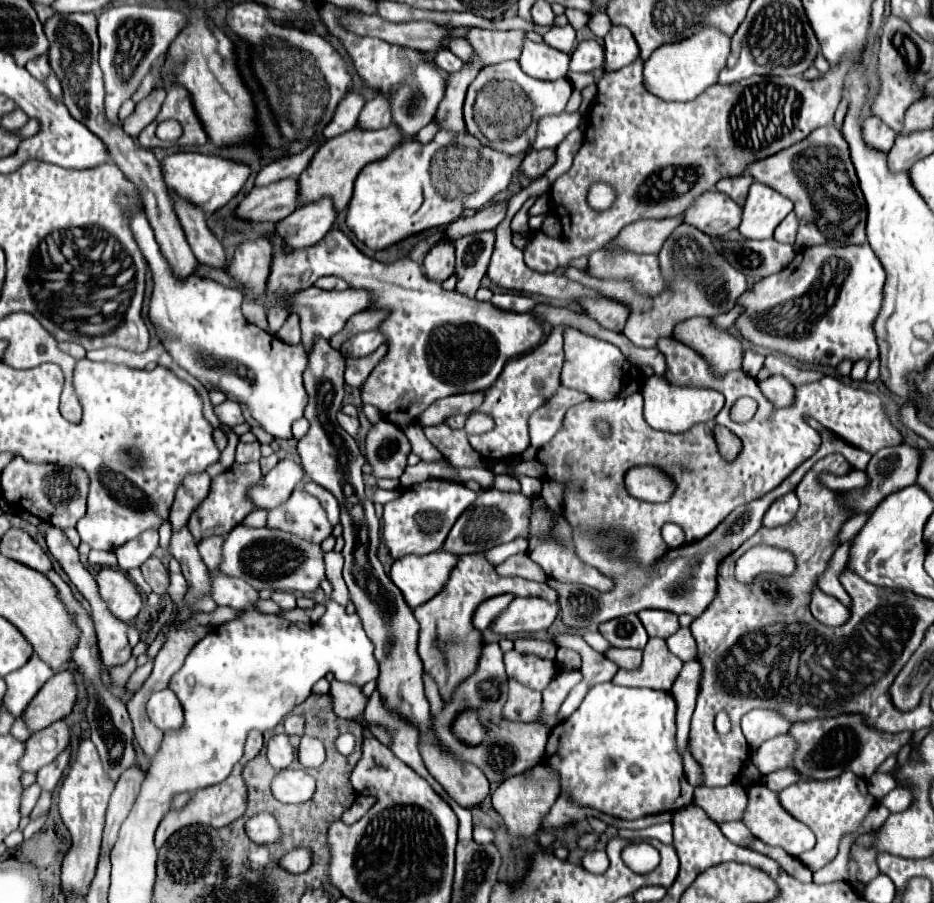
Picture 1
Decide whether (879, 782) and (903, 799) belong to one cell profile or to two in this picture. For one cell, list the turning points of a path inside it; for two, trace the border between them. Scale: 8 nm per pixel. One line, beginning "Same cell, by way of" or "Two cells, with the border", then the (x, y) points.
Two cells, with the border (881, 804), (882, 799), (890, 791), (893, 791), (897, 786)

